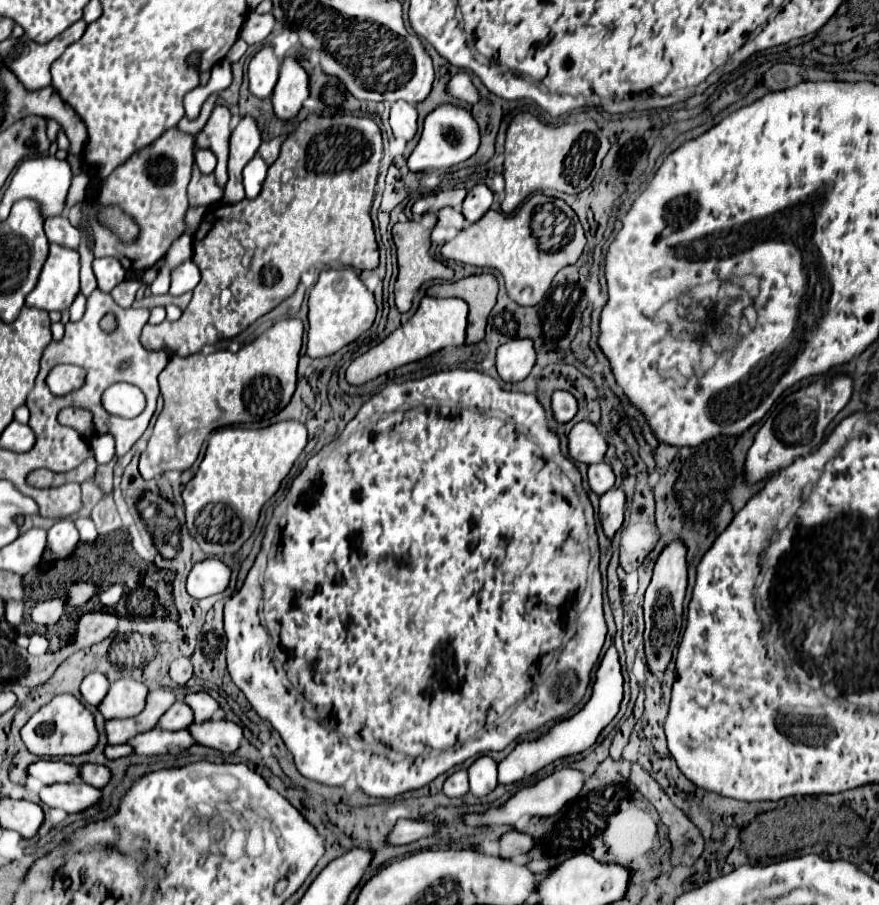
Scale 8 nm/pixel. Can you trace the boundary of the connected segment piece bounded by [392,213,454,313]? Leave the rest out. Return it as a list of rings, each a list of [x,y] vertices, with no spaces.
[[[426,213],[420,221],[396,223],[392,227],[392,237],[394,237],[394,243],[396,243],[396,251],[398,251],[398,279],[396,279],[396,285],[394,285],[394,299],[396,299],[396,307],[398,307],[400,313],[410,309],[412,299],[414,299],[416,291],[420,289],[420,285],[424,281],[430,281],[430,279],[448,281],[454,275],[454,271],[448,265],[432,259],[430,253],[428,253],[428,249],[430,249],[430,233],[432,233],[434,223],[436,223],[436,215]]]

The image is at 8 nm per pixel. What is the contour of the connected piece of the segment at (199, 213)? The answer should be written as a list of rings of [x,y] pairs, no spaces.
[[[189,207],[186,213],[186,233],[191,235],[197,231],[206,207]]]

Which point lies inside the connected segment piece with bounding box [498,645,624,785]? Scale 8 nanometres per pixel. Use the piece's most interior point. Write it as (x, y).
(567, 737)

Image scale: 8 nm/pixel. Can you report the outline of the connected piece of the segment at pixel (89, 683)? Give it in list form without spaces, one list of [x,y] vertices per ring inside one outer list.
[[[90,673],[80,685],[80,693],[82,693],[82,697],[88,705],[96,707],[104,699],[104,695],[108,691],[108,685],[110,683],[102,673]]]

